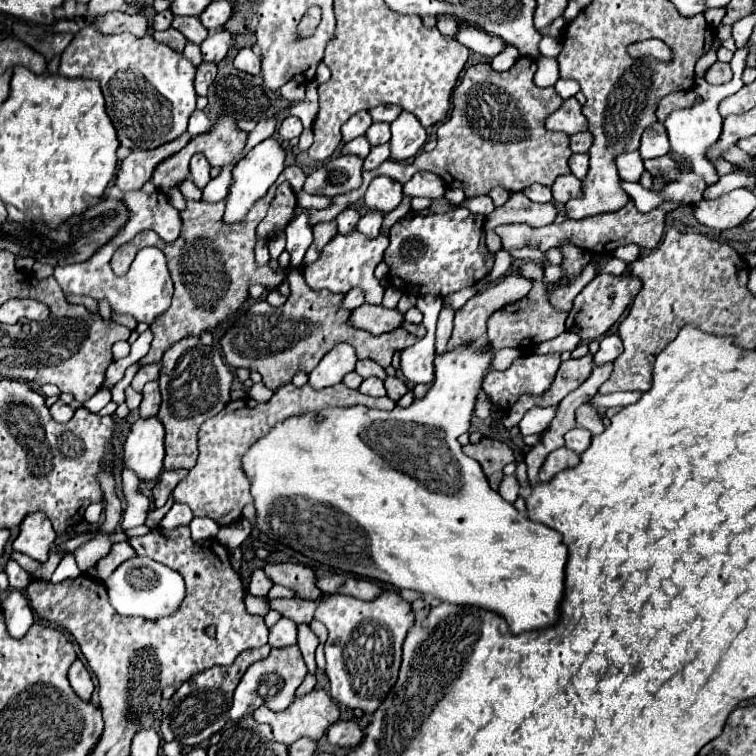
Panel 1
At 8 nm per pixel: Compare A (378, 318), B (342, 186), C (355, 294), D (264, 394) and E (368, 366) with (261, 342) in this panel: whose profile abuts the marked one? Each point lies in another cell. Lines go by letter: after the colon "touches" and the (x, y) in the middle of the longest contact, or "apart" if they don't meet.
A: touches (367, 330)
B: apart
C: touches (341, 304)
D: touches (266, 386)
E: touches (374, 361)

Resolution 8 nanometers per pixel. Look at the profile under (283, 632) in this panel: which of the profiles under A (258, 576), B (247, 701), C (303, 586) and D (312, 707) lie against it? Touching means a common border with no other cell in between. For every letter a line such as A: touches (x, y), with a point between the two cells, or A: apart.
A: apart
B: touches (283, 647)
C: apart
D: apart

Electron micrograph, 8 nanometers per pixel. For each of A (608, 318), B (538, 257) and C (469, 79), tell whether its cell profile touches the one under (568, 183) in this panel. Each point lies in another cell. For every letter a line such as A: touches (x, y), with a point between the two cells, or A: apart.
A: apart
B: apart
C: touches (559, 176)

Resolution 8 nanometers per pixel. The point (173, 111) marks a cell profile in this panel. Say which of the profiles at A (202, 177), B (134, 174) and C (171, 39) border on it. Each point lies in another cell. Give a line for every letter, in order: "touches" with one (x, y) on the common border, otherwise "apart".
A: apart
B: touches (160, 144)
C: touches (163, 43)

